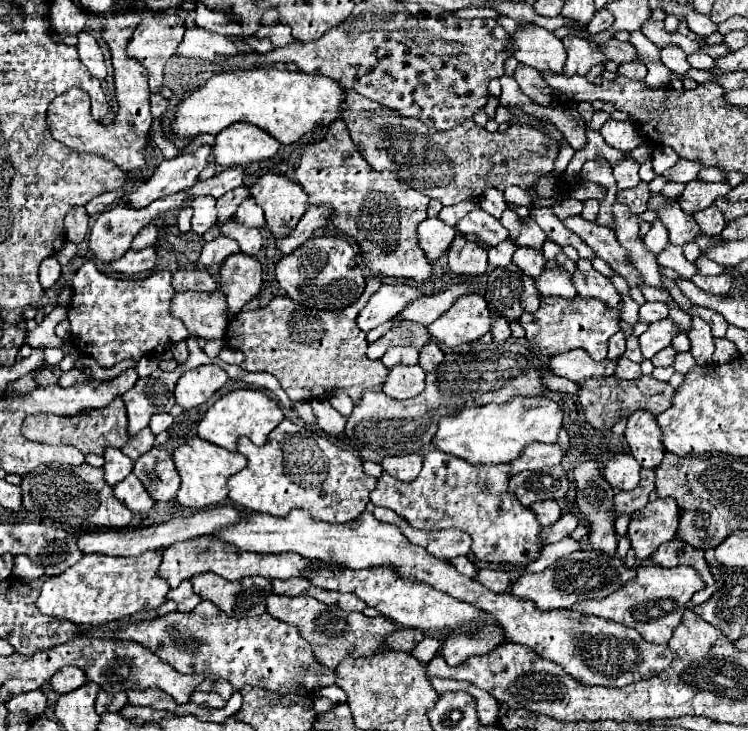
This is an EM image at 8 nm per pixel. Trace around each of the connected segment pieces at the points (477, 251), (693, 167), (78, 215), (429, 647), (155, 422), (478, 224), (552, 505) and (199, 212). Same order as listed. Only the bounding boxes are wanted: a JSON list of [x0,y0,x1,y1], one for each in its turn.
[[448,236,488,276],[664,158,706,184],[64,206,88,242],[412,636,440,664],[150,414,172,434],[456,208,508,246],[530,500,562,526],[192,196,216,234]]

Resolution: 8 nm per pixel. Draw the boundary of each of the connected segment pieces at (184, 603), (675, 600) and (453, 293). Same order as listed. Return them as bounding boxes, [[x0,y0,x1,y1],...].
[[166,580,200,612],[572,566,706,644],[398,284,472,326]]

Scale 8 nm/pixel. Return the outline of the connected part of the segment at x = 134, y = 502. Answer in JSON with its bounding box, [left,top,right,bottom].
[114,474,154,512]

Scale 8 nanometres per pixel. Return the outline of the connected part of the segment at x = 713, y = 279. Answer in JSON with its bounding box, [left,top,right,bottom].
[692,274,732,296]

